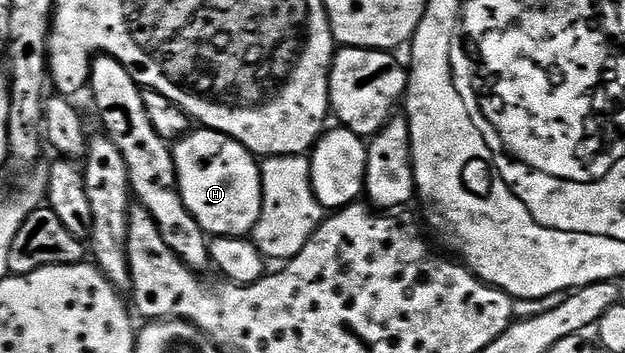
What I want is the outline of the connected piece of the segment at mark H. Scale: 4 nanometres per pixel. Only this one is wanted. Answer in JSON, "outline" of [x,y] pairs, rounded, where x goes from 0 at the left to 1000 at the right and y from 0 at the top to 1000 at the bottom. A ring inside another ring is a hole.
{"outline":[[[307,365],[280,397],[275,453],[291,569],[334,671],[402,669],[419,603],[419,501],[411,442],[354,371]]]}

